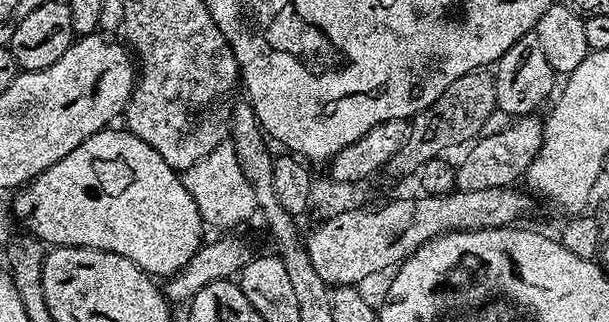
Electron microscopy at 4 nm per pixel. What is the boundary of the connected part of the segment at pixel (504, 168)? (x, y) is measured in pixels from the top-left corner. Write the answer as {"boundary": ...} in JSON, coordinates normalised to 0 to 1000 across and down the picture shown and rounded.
{"boundary":[[[878,360],[852,366],[814,413],[790,422],[768,466],[759,506],[750,509],[747,584],[757,593],[795,593],[808,581],[839,584],[865,540],[870,506],[882,488],[893,438],[893,385]]]}

